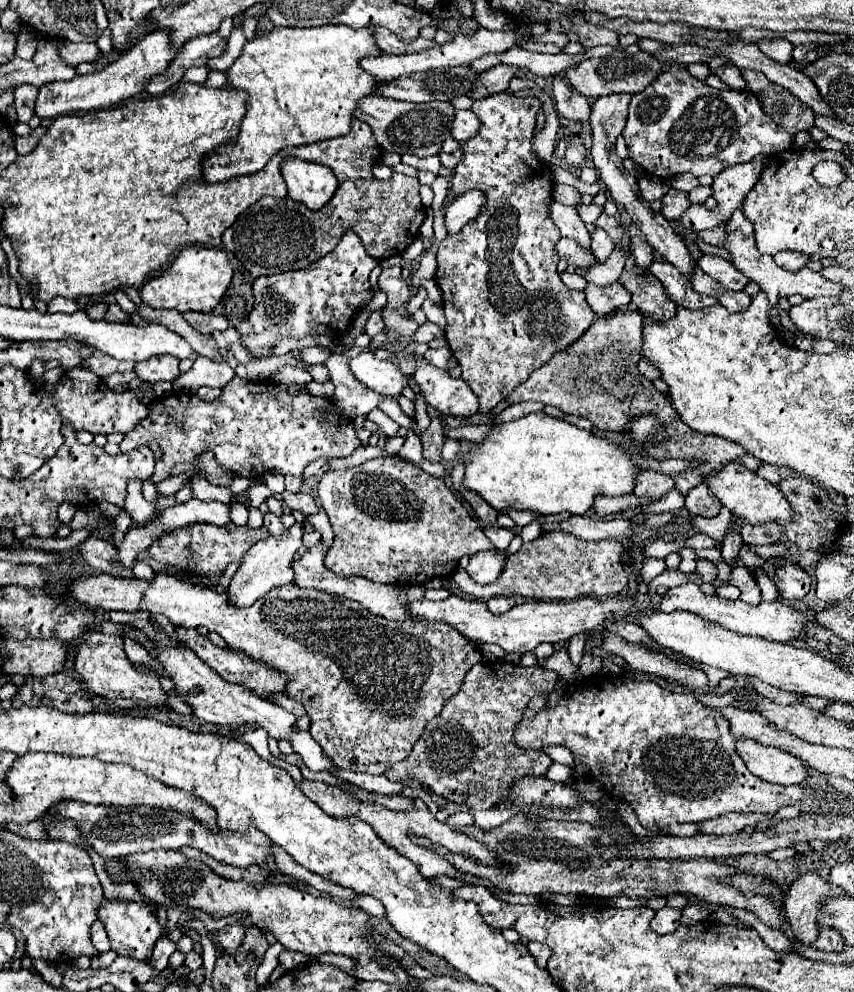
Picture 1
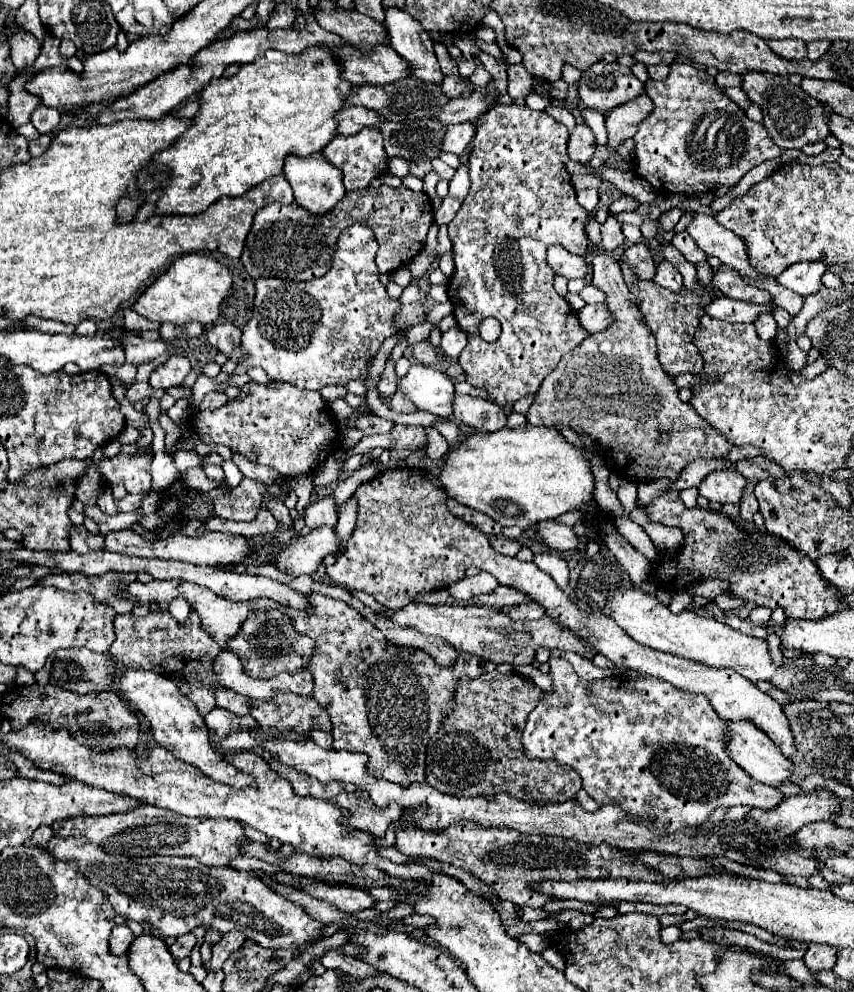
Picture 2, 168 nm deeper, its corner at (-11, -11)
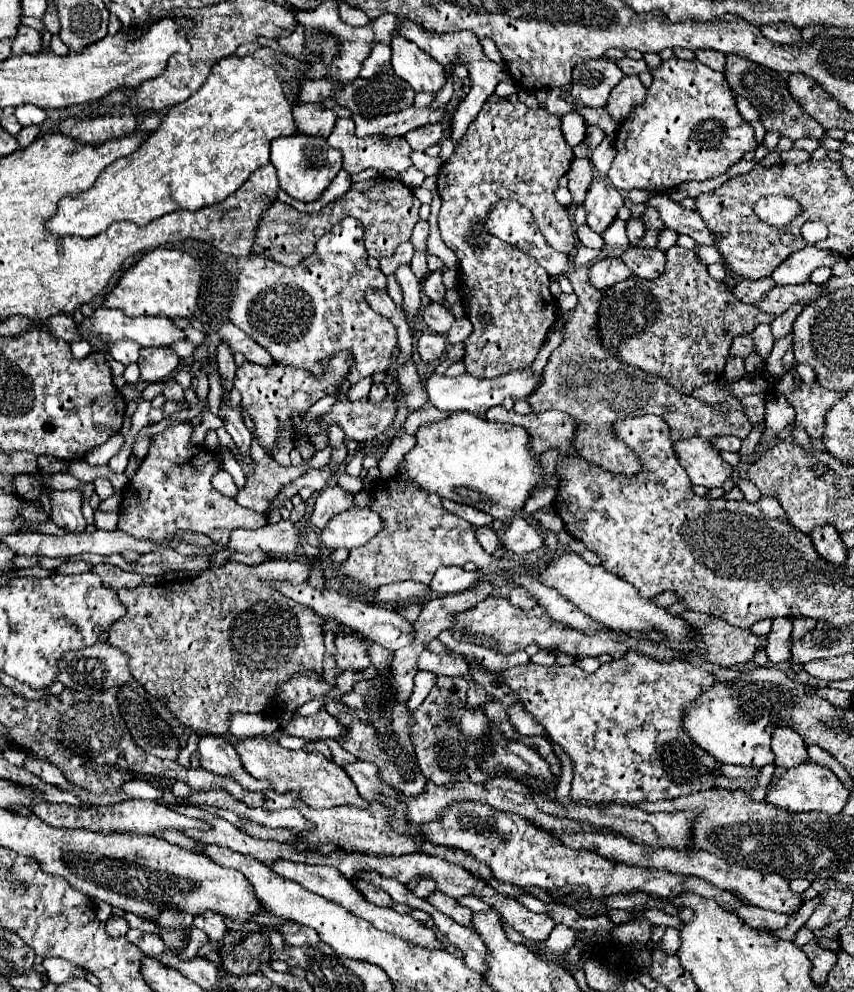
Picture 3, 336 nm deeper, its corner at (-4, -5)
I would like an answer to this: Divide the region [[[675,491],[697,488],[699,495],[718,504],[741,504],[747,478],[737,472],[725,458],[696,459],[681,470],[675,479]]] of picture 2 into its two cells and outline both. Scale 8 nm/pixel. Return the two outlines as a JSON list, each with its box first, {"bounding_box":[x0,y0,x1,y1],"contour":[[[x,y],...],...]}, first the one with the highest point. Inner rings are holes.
[{"bounding_box":[675,458,733,493],"contour":[[[725,458],[696,459],[693,462],[689,462],[688,465],[681,470],[680,477],[675,479],[675,491],[680,493],[687,488],[698,488],[702,480],[707,479],[710,472],[731,468],[733,468],[733,466],[730,462],[727,462]]]},{"bounding_box":[697,468,747,505],"contour":[[[731,468],[710,472],[697,489],[699,495],[709,502],[739,505],[745,495],[746,485],[747,478]]]}]

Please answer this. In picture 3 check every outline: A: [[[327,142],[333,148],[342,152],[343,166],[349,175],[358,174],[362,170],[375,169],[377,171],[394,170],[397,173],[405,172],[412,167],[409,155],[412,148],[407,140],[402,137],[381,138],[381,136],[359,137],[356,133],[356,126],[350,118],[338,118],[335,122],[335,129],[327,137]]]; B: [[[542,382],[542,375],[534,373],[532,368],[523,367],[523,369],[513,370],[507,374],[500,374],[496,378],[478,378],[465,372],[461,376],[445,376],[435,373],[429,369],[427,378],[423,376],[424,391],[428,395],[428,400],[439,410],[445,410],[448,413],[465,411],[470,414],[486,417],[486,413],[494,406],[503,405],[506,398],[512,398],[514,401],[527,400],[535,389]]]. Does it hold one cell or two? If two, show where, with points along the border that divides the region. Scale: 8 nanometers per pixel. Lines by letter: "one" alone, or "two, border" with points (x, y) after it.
A: one
B: one

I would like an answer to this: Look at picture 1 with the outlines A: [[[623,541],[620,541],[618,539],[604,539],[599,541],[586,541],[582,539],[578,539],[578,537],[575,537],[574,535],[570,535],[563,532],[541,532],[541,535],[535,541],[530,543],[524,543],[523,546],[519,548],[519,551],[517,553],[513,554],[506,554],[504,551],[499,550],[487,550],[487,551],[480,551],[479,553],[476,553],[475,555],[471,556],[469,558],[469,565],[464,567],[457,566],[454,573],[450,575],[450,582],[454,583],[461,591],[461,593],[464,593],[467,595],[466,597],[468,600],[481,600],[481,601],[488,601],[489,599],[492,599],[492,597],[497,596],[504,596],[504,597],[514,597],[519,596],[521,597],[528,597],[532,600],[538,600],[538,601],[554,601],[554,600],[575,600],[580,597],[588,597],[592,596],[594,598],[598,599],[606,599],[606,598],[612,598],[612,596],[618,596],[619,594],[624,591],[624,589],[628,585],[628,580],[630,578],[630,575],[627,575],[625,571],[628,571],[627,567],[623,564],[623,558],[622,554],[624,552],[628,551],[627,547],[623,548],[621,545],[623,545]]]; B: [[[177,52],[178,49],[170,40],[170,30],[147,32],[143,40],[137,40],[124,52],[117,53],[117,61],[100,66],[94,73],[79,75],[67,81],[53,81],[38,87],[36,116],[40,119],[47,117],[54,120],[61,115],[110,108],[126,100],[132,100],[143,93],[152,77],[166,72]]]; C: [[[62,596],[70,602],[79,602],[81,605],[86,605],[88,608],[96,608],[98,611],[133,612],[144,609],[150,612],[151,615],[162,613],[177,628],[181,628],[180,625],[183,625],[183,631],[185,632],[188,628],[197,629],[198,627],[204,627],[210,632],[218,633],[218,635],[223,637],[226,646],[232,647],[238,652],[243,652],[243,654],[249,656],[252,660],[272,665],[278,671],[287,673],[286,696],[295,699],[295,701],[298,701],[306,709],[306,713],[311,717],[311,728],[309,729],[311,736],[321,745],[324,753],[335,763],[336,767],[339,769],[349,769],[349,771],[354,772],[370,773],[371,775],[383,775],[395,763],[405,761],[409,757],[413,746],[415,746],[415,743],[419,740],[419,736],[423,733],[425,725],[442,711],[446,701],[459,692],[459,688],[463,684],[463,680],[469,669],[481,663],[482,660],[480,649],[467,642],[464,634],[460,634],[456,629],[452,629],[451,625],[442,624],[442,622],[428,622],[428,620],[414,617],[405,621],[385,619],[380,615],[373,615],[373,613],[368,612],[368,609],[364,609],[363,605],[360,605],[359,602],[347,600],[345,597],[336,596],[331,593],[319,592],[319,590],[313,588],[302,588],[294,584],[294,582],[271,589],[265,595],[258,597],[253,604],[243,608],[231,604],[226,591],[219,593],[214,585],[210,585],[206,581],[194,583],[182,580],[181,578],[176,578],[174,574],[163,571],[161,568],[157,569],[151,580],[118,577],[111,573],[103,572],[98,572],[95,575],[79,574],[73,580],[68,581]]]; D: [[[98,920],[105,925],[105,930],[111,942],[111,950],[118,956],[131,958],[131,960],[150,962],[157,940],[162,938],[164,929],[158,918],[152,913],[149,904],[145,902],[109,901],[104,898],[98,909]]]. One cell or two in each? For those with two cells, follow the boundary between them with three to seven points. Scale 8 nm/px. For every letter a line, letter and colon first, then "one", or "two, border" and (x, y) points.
A: two, border (508, 554), (493, 582), (477, 582), (466, 572), (466, 568)
B: one
C: one
D: one

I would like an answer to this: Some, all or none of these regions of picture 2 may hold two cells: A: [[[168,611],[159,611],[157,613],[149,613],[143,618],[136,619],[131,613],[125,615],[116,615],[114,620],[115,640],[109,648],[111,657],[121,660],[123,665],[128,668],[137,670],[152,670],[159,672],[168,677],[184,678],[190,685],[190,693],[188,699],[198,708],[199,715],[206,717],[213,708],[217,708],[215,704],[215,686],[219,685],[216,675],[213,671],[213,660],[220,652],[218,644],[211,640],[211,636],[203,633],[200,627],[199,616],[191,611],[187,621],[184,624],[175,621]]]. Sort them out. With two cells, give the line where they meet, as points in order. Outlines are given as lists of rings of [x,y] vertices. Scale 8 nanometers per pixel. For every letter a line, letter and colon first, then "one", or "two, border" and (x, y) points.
A: one

